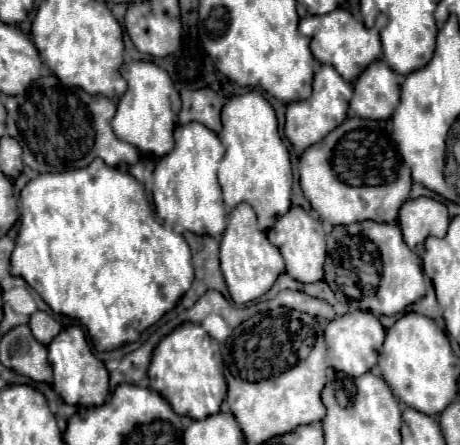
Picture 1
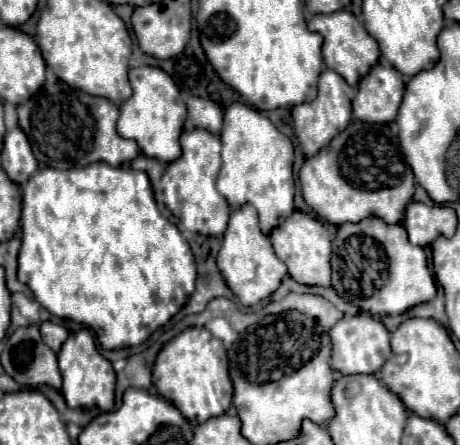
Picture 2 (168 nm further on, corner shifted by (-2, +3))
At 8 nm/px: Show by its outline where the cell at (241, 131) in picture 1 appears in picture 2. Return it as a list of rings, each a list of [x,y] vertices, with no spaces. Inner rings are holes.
[[[231,103],[225,109],[223,131],[223,167],[219,173],[217,189],[235,209],[237,205],[251,203],[259,213],[259,225],[263,233],[269,233],[281,219],[287,219],[294,208],[295,181],[293,179],[294,149],[291,139],[281,133],[269,117],[245,103]]]

